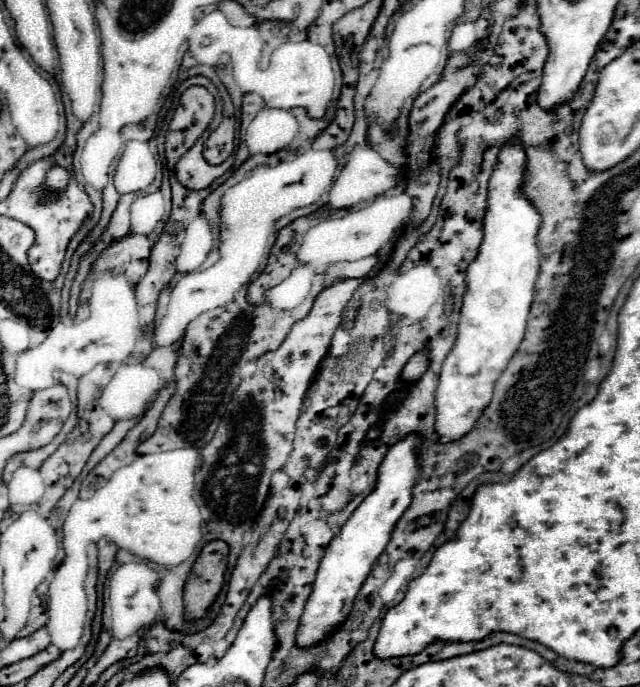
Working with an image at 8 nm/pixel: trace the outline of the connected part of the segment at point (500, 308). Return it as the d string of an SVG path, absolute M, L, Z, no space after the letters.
M504 146L490 178L484 240L478 258L466 272L468 290L464 294L458 338L444 360L436 390L436 434L440 444L458 442L476 428L492 400L496 380L508 368L512 356L524 340L540 264L536 246L540 216L536 208L518 194L524 180L524 166L526 154L522 146Z

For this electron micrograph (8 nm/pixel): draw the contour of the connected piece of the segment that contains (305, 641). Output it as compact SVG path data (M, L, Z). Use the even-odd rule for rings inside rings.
M410 434L408 438L400 440L396 446L388 450L380 466L378 484L374 492L368 498L364 498L364 502L356 508L356 512L342 526L336 538L328 544L328 550L320 562L318 576L314 580L314 590L300 618L300 626L296 632L298 648L312 648L312 646L328 642L338 632L340 624L346 622L348 614L352 612L354 598L360 592L370 570L374 568L378 556L386 548L394 524L412 502L412 486L418 480L416 448L420 446L420 442L422 440L416 434Z

